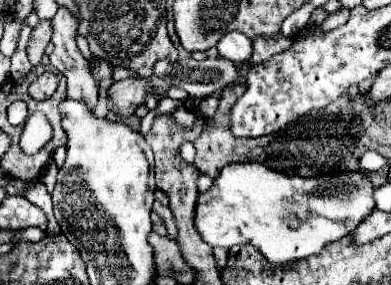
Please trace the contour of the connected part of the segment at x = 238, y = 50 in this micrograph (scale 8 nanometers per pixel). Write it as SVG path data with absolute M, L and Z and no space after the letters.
M231 31L217 43L217 51L221 57L233 63L243 63L251 57L251 39L239 31Z

